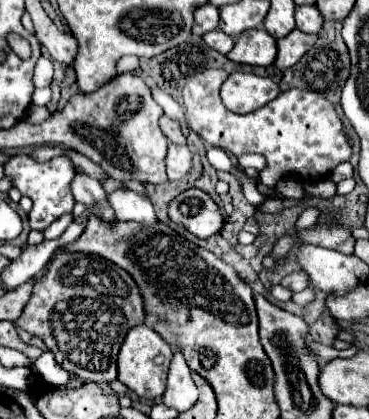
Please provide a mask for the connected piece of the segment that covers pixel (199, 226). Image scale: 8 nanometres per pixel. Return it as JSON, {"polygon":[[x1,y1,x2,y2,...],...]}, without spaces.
{"polygon":[[189,188,181,192,169,204,169,218,175,224,185,226,197,238,209,238,221,232,225,220,219,206,209,194,199,188]]}

